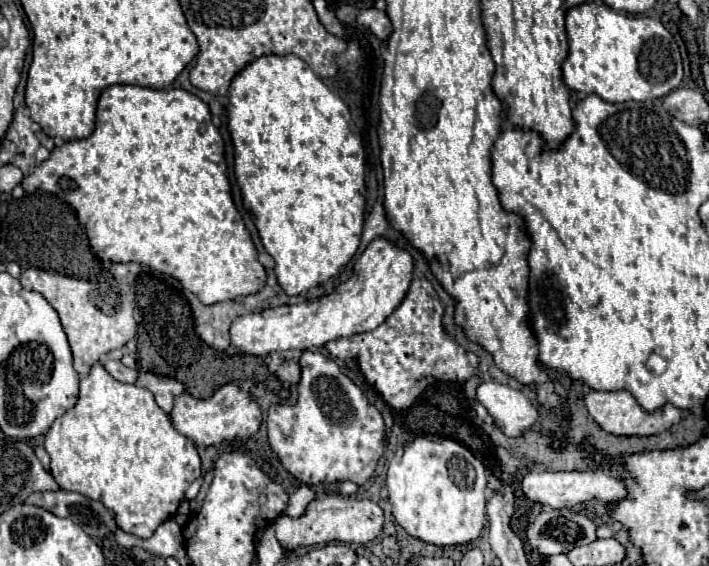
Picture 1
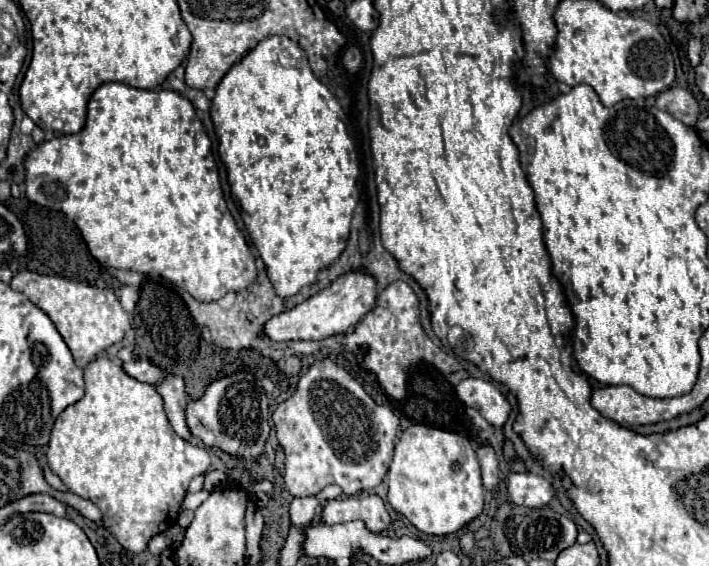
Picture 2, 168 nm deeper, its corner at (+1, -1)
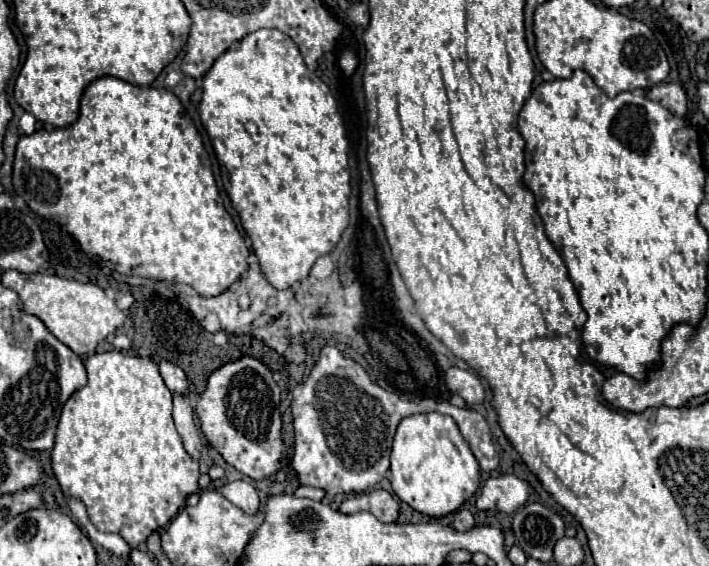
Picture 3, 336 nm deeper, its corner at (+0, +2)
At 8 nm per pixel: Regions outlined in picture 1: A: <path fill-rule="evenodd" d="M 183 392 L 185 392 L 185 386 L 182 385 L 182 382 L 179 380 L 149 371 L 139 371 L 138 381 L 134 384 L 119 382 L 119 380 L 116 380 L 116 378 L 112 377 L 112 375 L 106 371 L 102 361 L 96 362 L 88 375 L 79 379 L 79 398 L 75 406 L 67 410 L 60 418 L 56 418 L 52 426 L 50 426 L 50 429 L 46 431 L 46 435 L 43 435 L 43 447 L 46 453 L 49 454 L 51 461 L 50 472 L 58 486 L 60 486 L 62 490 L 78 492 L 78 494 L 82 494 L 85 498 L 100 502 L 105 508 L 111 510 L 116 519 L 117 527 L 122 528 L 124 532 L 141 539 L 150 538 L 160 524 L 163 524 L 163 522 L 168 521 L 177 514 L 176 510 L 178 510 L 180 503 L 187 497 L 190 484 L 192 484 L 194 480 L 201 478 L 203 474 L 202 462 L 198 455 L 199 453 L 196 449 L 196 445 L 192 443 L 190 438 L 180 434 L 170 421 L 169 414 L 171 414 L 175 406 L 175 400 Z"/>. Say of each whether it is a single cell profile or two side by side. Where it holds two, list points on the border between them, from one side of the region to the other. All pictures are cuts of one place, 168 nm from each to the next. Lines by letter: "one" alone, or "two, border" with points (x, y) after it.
A: two, border (134, 383), (145, 387), (151, 393), (155, 402), (168, 415)

